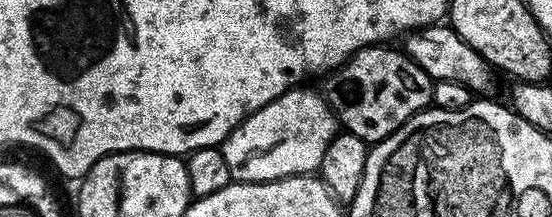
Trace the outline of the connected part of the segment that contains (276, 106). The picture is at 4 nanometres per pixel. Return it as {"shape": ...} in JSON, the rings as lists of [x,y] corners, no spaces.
{"shape":[[[294,86],[285,92],[279,98],[275,98],[271,102],[267,102],[267,106],[263,106],[257,112],[253,112],[249,115],[241,126],[234,130],[230,136],[225,139],[223,145],[223,151],[225,154],[225,161],[227,162],[227,170],[229,171],[230,177],[234,181],[240,182],[242,184],[262,184],[268,180],[282,180],[288,176],[308,176],[310,174],[316,173],[321,167],[323,162],[323,154],[327,154],[327,146],[331,142],[331,138],[336,136],[339,131],[339,121],[333,114],[333,109],[329,106],[329,101],[320,91],[312,92],[311,89],[305,88],[309,86]]]}

